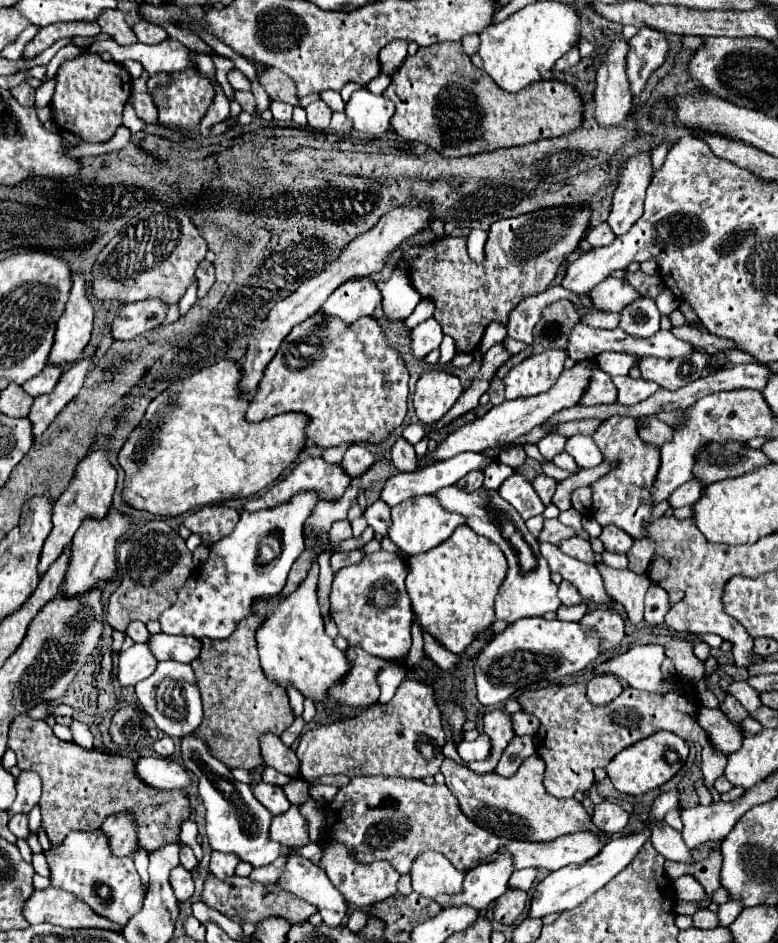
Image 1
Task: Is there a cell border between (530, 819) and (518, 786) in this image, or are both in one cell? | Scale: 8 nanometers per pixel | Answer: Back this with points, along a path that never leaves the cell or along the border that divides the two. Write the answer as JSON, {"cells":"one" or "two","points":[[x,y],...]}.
{"cells":"one","points":[[519,803]]}

